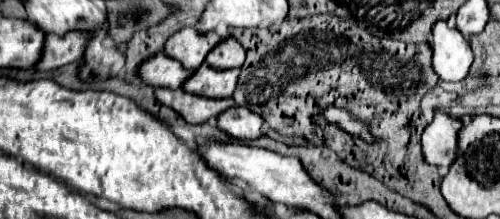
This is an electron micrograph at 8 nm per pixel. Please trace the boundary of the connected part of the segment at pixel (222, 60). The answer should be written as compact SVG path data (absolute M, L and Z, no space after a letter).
M226 38L224 42L220 42L216 48L210 50L210 54L206 56L206 64L210 68L218 68L218 70L228 70L228 68L240 68L244 62L246 54L242 50L242 46L234 40L234 38Z

